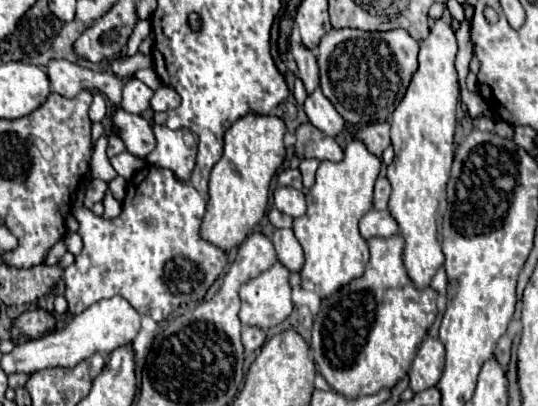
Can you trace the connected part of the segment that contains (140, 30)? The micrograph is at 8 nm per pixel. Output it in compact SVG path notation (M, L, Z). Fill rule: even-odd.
M138 20L132 35L128 41L128 50L124 52L124 58L128 58L128 56L134 56L136 52L139 51L139 46L141 42L149 37L151 33L151 24L150 20Z

